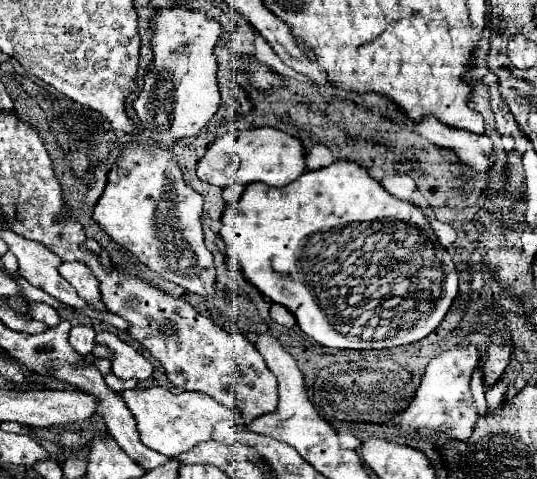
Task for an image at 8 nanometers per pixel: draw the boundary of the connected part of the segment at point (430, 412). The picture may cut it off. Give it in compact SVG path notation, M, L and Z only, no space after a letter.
M460 346L460 348L452 348L452 350L436 354L428 362L420 388L416 392L416 398L398 420L398 426L424 436L434 436L438 432L444 432L448 438L468 440L478 420L476 410L470 406L472 392L468 386L470 374L476 364L478 364L476 346Z

